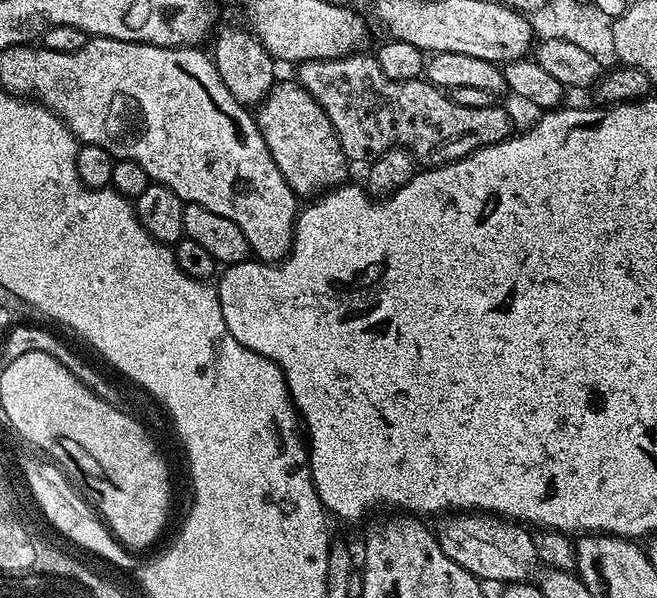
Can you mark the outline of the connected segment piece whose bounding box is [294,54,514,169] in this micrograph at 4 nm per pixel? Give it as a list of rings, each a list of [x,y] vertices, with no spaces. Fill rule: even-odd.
[[[353,54],[337,60],[306,60],[295,69],[295,79],[326,110],[338,142],[349,161],[366,160],[373,162],[391,148],[405,148],[411,153],[417,165],[425,169],[441,168],[456,160],[465,160],[472,152],[507,140],[513,135],[512,120],[499,103],[488,106],[462,106],[445,89],[429,84],[427,79],[395,80],[382,74],[375,55]]]

